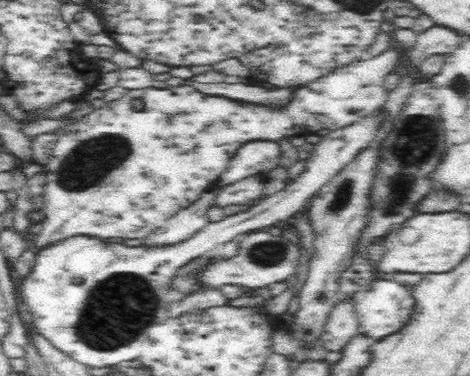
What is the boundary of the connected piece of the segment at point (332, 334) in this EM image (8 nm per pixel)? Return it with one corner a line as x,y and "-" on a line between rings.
351,300
339,301
329,313
320,336
321,348
327,352
342,352
342,348
358,332
358,320
354,316

